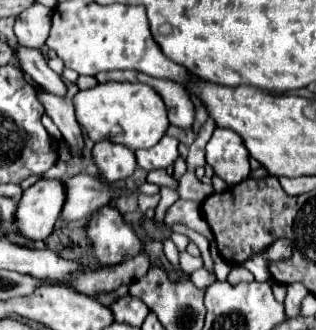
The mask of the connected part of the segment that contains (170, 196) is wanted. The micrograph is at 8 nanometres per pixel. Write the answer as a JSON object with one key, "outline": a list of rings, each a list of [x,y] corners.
{"outline":[[[160,186],[160,202],[156,206],[156,220],[162,224],[164,222],[164,212],[170,204],[174,204],[178,200],[178,192],[176,190],[170,190],[166,186]]]}

